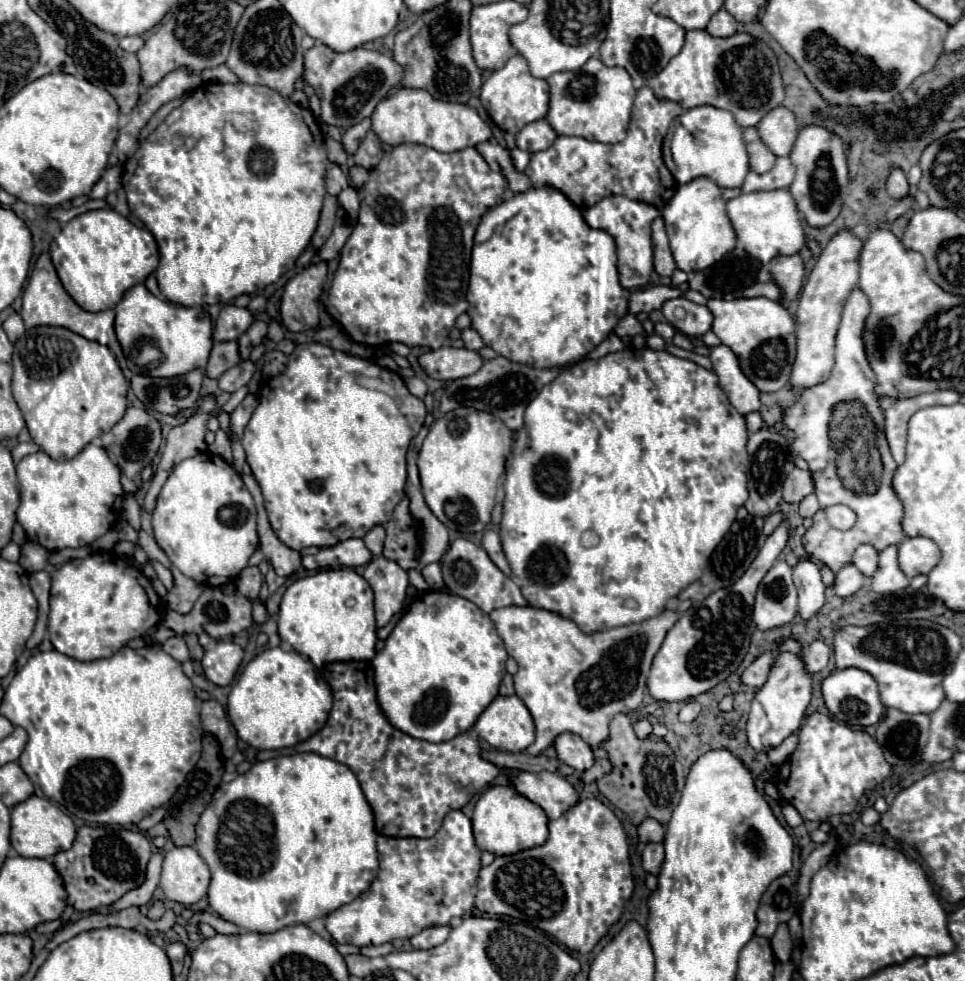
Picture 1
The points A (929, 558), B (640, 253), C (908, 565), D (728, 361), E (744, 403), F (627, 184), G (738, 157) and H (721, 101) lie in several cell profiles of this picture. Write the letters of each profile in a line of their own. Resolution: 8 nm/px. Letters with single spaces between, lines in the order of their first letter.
A C
B
D E
F
G
H

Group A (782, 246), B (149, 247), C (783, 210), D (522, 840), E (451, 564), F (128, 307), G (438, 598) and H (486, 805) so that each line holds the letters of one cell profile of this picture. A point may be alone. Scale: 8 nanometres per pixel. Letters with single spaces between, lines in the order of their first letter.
A C
B
D H
E
F
G

